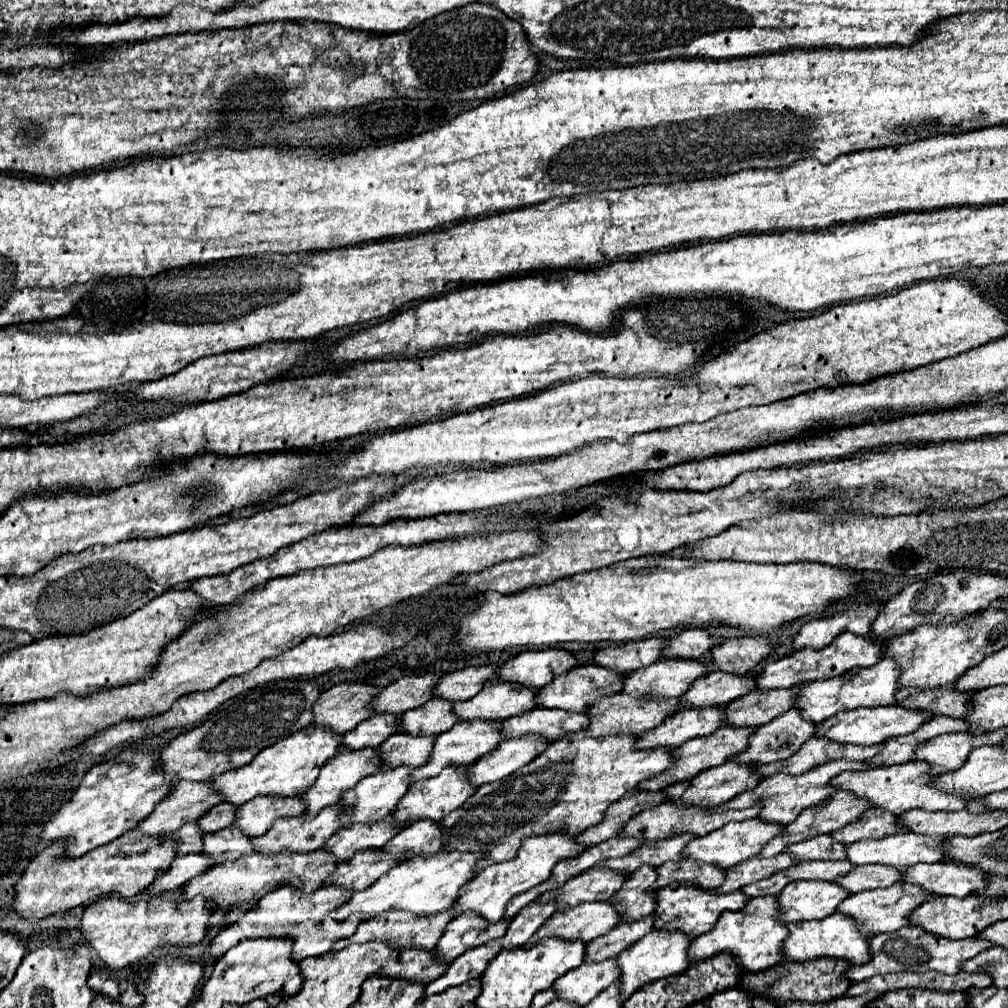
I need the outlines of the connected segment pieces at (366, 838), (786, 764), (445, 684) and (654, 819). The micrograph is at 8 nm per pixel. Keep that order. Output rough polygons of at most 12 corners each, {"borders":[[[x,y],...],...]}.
{"borders":[[[389,818],[343,826],[321,848],[347,862],[381,848],[399,830]],[[809,738],[787,760],[761,764],[755,772],[803,774],[831,760],[869,760],[877,746],[841,746]],[[497,664],[439,678],[433,696],[469,700],[497,678]],[[663,802],[627,822],[623,834],[655,842],[707,836],[729,822],[755,818],[761,806],[707,814]]]}

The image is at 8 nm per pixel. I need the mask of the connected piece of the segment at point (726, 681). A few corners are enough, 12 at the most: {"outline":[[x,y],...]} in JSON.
{"outline":[[721,670],[697,678],[677,710],[725,706],[755,688],[755,676]]}

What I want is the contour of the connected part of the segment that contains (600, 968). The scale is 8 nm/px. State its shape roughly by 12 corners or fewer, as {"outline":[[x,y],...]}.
{"outline":[[615,960],[583,962],[557,978],[559,1000],[585,1006],[619,978]]}

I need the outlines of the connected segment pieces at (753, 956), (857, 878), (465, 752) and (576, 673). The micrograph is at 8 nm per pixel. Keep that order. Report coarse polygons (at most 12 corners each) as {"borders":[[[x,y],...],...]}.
{"borders":[[[777,898],[723,912],[689,962],[727,952],[747,972],[783,960]],[[881,864],[855,866],[835,882],[857,894],[887,888],[901,870]],[[457,722],[435,738],[411,782],[467,766],[493,750],[501,722]],[[575,666],[535,696],[537,708],[587,710],[617,694],[623,676]]]}

